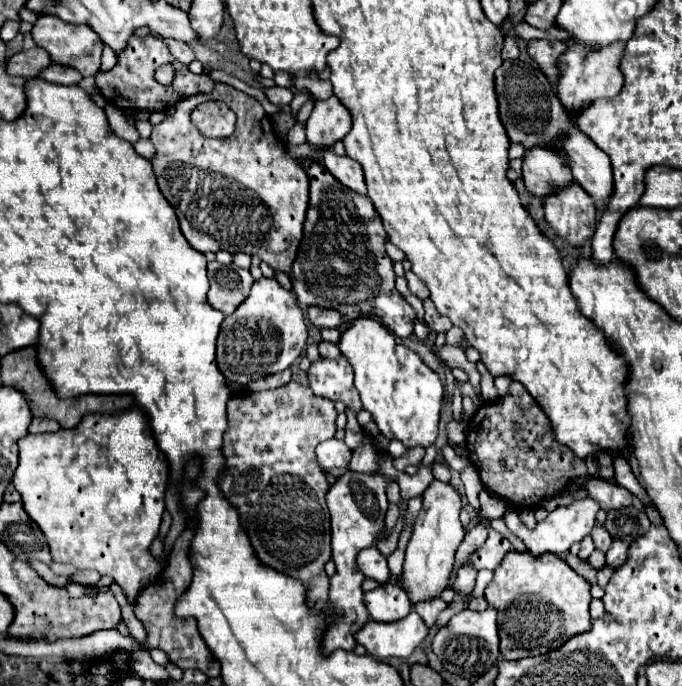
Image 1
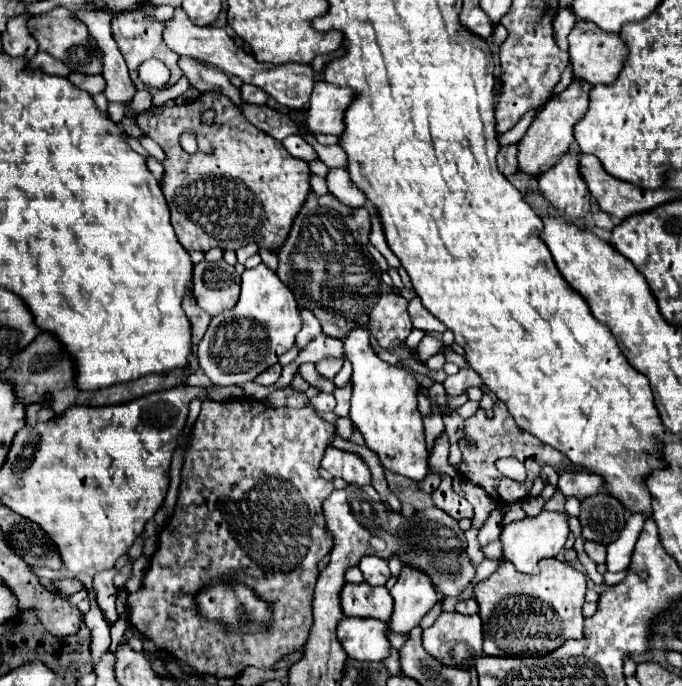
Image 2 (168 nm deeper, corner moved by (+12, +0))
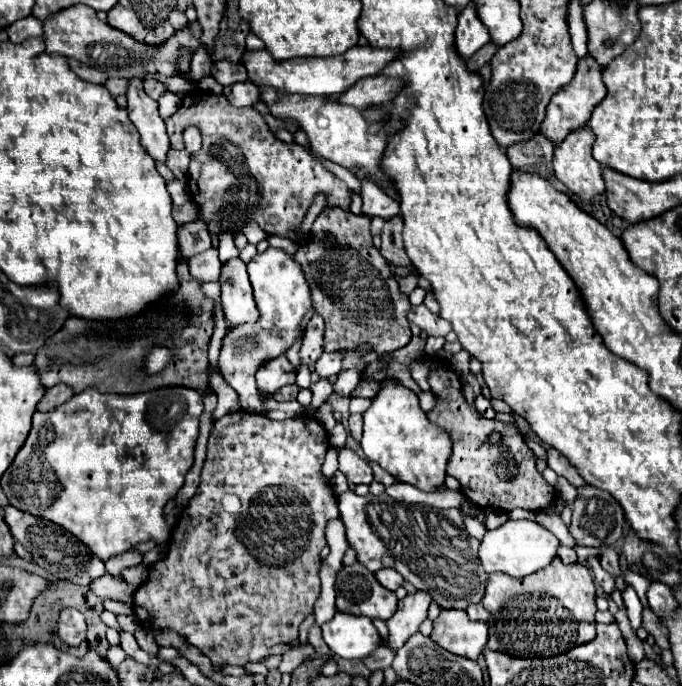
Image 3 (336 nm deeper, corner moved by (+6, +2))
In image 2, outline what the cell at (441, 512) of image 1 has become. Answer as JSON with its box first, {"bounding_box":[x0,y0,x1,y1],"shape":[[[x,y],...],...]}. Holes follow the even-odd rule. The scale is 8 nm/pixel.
{"bounding_box":[388,568,438,634],"shape":[[[402,568],[402,574],[390,594],[394,598],[394,614],[388,628],[398,634],[408,634],[438,602],[436,588],[428,584],[428,576],[412,572],[412,568]]]}

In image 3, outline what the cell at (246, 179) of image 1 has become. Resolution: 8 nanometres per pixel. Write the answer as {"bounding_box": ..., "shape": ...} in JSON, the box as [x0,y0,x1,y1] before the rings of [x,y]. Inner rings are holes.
{"bounding_box":[166,90,348,238],"shape":[[[196,90],[182,100],[174,116],[166,118],[170,146],[176,150],[184,150],[182,130],[186,124],[196,124],[204,138],[202,150],[190,156],[188,190],[198,218],[206,222],[210,234],[220,236],[222,232],[230,232],[236,236],[242,232],[246,220],[254,220],[266,234],[294,238],[318,192],[326,194],[330,204],[348,210],[348,186],[322,168],[304,146],[278,140],[256,108],[236,108],[226,102],[224,94],[214,96]]]}

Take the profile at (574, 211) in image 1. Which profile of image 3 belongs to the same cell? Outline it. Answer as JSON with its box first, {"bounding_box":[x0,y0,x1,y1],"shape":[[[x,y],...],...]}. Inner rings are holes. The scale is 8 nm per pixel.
{"bounding_box":[552,126,604,200],"shape":[[[582,126],[570,132],[554,150],[552,166],[556,178],[580,200],[592,200],[604,192],[602,168],[592,156],[592,142],[592,132]]]}

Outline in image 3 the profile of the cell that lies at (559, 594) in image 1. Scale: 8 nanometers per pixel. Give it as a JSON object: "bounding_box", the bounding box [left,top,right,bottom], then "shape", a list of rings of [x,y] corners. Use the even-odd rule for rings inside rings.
{"bounding_box":[482,558,596,658],"shape":[[[560,558],[526,578],[490,574],[482,598],[484,608],[490,612],[488,648],[518,658],[540,658],[564,654],[574,646],[590,642],[596,636],[594,598],[596,588],[590,570],[582,564],[564,566]]]}

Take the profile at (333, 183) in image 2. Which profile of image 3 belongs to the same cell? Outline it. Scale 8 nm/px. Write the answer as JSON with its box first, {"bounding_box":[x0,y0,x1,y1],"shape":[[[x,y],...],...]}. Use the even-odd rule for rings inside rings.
{"bounding_box":[360,180,400,220],"shape":[[[360,180],[360,196],[362,196],[362,212],[368,214],[370,218],[380,216],[384,220],[394,218],[400,214],[400,206],[396,200],[386,196],[374,182],[370,180]]]}

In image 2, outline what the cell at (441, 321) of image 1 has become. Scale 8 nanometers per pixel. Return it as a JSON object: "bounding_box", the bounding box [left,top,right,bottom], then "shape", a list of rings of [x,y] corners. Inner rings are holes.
{"bounding_box":[408,298,446,334],"shape":[[[412,298],[410,304],[408,304],[408,312],[410,312],[410,318],[412,318],[412,324],[414,328],[422,330],[422,332],[434,332],[434,334],[442,334],[446,330],[446,326],[436,320],[420,302],[420,298]]]}

